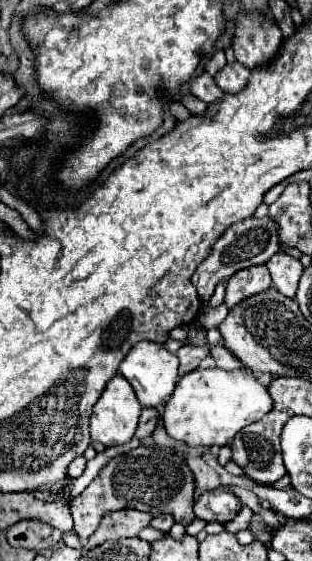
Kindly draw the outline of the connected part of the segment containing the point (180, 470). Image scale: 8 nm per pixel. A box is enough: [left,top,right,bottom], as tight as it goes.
[70,445,194,541]

